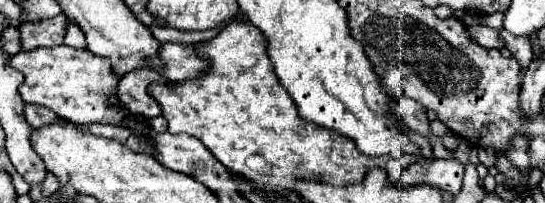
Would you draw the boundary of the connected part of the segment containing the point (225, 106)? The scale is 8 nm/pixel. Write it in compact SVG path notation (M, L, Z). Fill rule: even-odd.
M232 20L218 36L192 46L198 58L208 62L208 68L184 82L154 82L150 84L150 96L162 106L170 134L186 132L198 138L226 168L254 180L258 186L292 186L294 178L346 186L362 180L370 166L382 166L390 184L398 184L402 170L418 160L416 156L364 156L350 138L302 120L290 94L276 80L264 50L264 36L254 24ZM256 154L264 160L254 160Z

